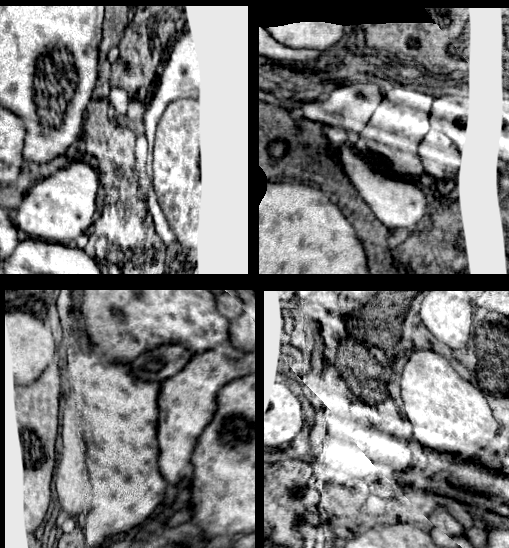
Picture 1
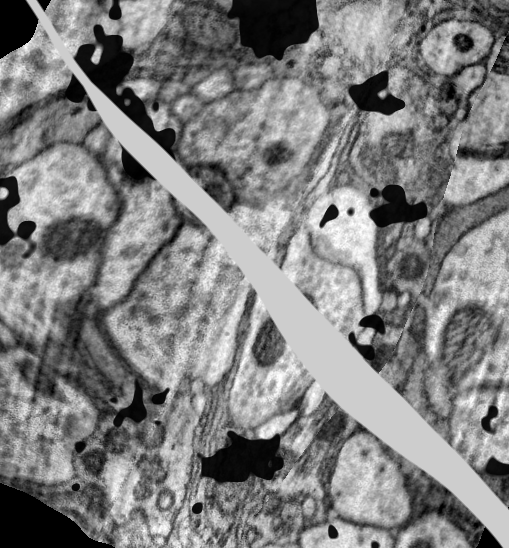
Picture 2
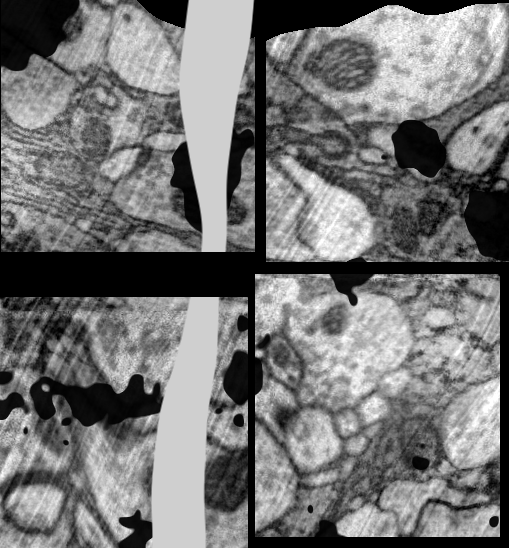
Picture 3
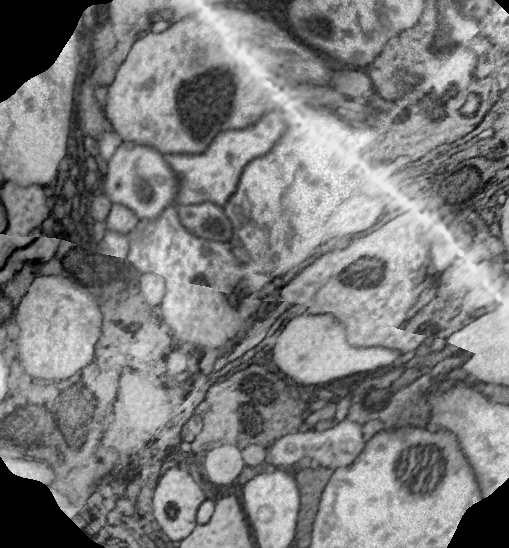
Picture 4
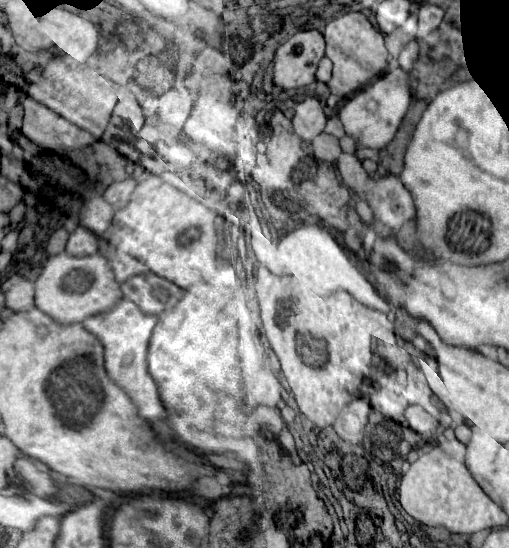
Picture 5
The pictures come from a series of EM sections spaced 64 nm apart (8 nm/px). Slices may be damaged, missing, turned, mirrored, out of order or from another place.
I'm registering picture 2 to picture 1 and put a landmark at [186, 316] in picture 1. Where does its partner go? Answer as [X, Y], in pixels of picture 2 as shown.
[220, 135]

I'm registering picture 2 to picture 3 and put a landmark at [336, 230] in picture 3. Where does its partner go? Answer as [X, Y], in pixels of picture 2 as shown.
[341, 221]

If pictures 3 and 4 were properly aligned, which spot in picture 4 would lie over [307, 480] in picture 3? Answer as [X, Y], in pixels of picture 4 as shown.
[116, 145]

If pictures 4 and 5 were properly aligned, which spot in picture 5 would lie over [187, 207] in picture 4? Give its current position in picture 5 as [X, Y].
[127, 293]

